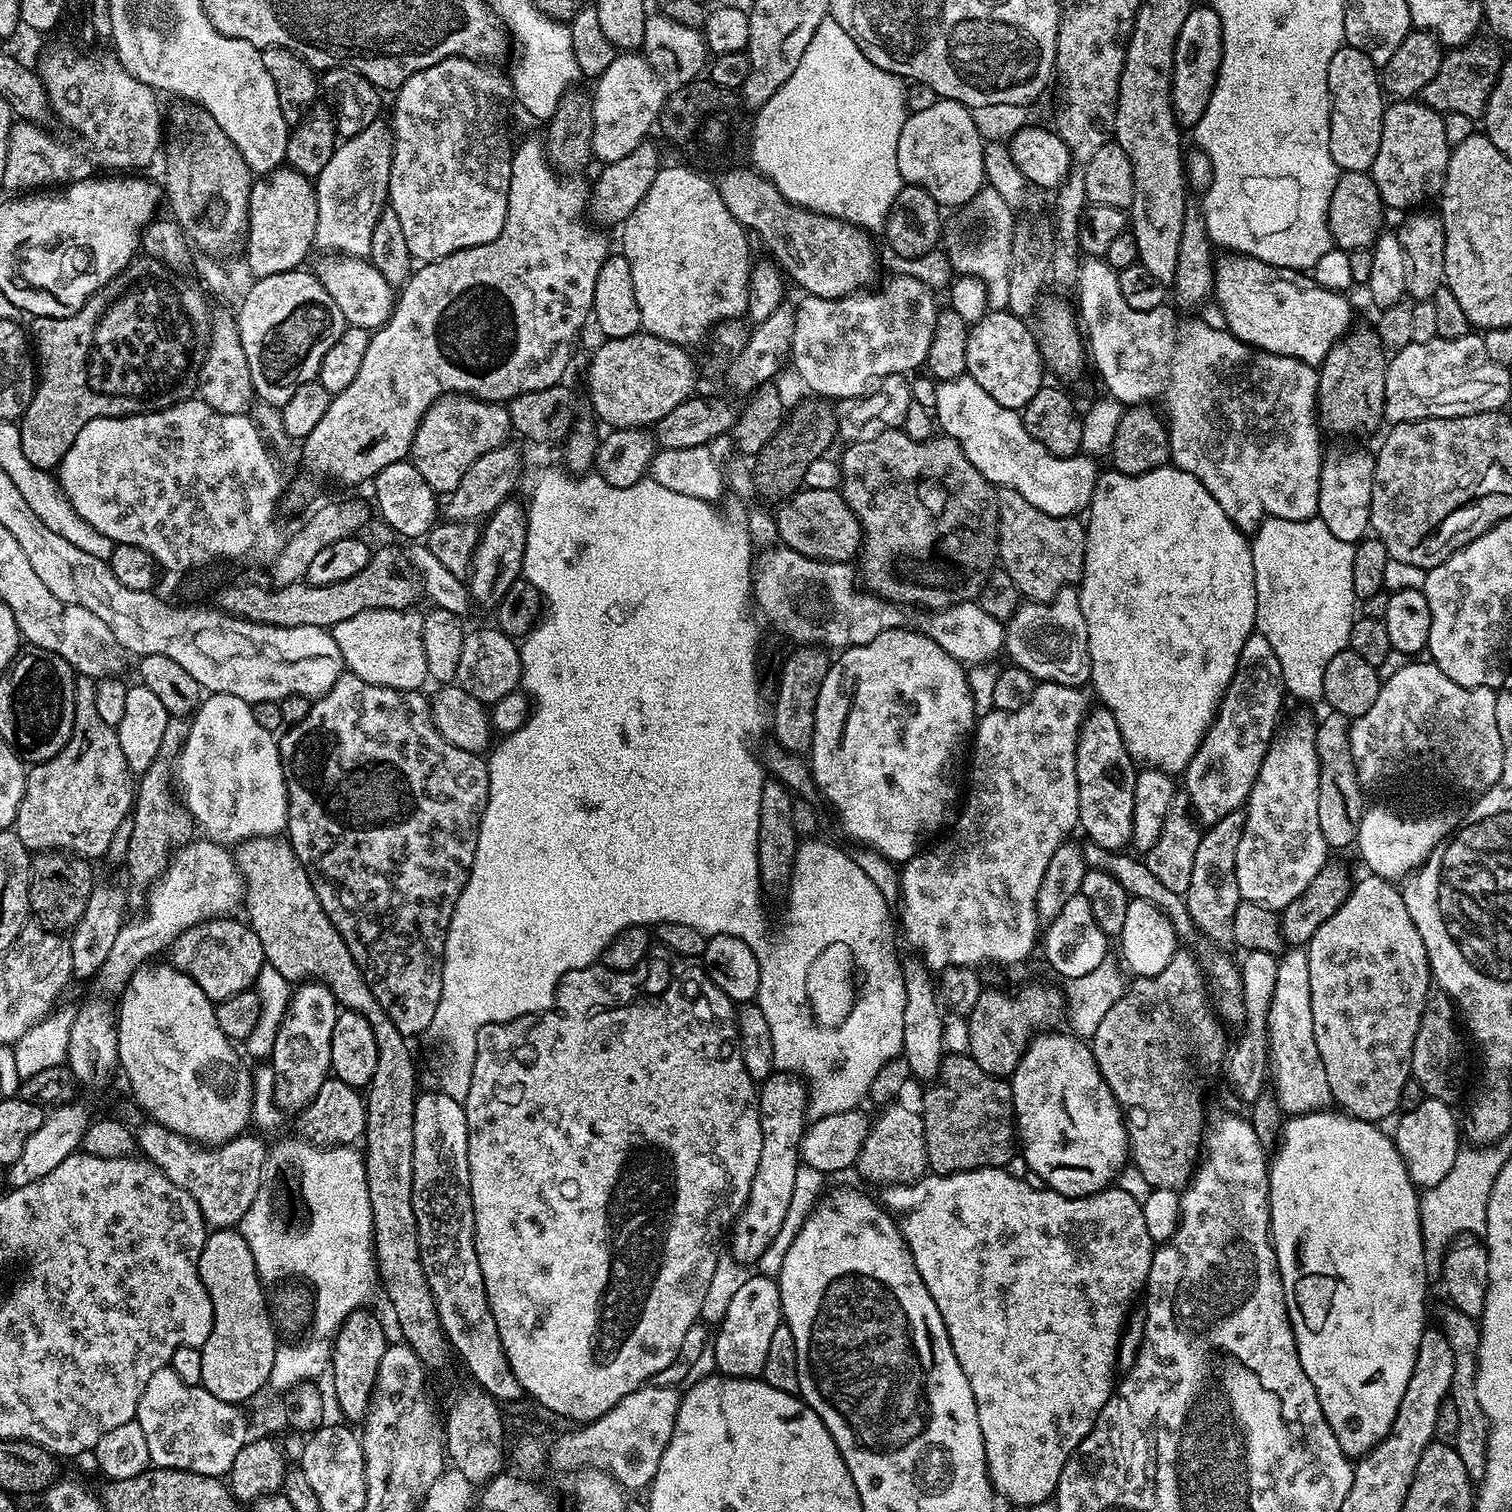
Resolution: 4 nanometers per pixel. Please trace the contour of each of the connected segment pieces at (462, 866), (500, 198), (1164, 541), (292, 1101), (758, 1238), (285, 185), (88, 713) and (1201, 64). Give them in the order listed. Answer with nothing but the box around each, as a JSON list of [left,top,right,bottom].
[[280,670,488,1038],[387,56,514,262],[1078,470,1256,774],[270,980,339,1114],[730,1071,808,1266],[242,166,318,278],[14,675,134,862],[1172,7,1222,126]]

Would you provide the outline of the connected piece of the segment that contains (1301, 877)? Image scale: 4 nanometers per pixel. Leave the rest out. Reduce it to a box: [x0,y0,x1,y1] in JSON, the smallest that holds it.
[1238,712,1330,910]

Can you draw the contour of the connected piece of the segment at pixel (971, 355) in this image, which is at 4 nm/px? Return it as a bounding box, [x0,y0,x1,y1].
[966,310,1046,410]

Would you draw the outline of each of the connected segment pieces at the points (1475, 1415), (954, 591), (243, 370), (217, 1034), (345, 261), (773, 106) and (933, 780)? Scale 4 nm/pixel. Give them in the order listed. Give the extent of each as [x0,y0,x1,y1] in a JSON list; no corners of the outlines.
[[1444,1306,1488,1482],[838,428,1000,610],[199,315,254,415],[116,962,252,1145],[314,254,394,330],[750,18,909,234],[810,628,978,862]]

